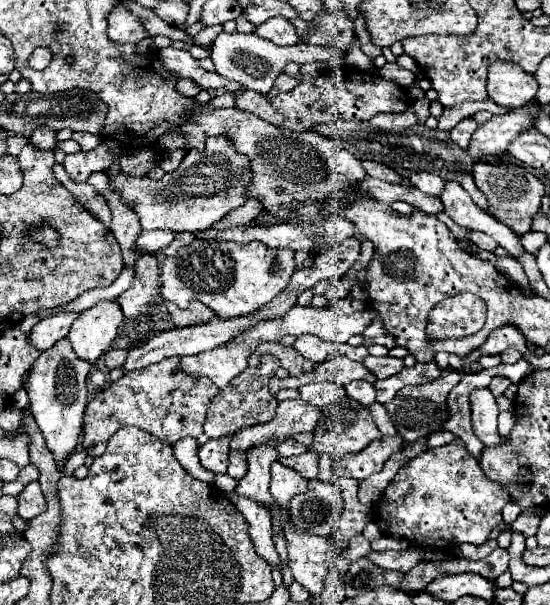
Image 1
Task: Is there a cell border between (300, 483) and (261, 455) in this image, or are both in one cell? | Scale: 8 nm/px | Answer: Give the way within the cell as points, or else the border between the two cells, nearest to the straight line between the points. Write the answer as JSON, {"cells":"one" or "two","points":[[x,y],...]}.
{"cells":"two","points":[[279,459],[270,468],[270,492],[280,506],[289,509]]}

